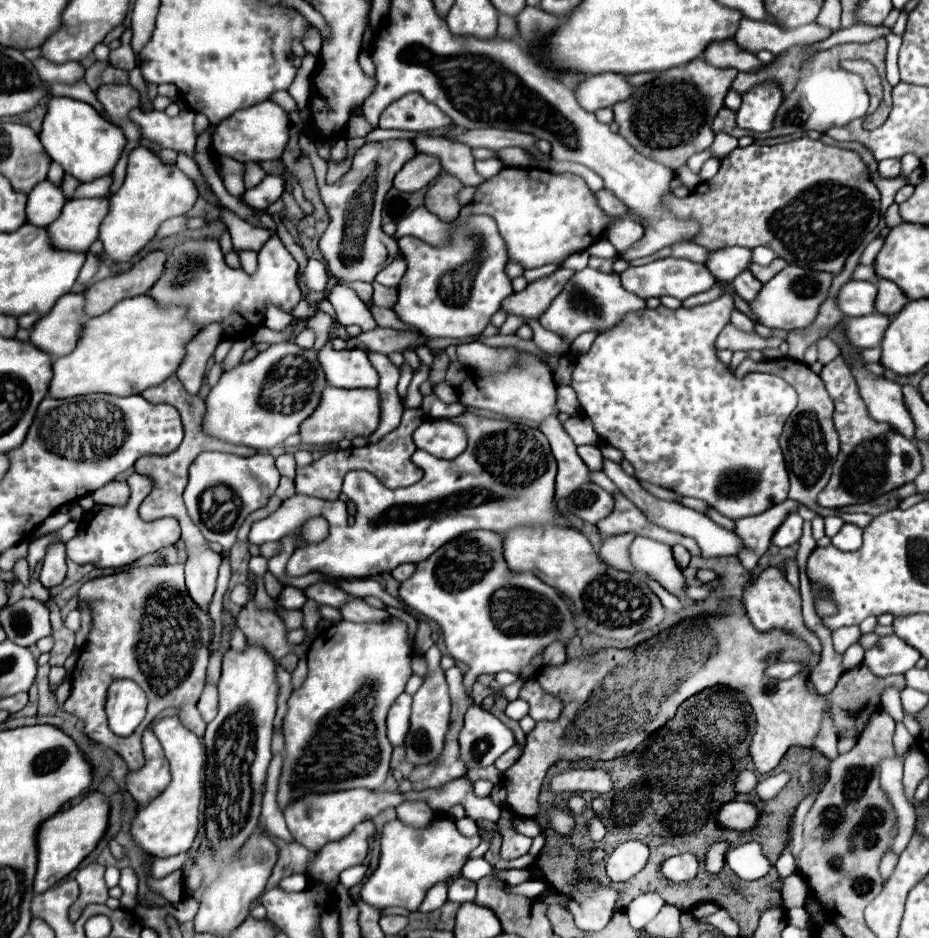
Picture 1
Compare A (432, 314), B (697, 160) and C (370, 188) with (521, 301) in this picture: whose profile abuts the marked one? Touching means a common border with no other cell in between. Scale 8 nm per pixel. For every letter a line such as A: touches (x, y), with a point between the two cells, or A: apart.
A: touches (504, 299)
B: apart
C: apart

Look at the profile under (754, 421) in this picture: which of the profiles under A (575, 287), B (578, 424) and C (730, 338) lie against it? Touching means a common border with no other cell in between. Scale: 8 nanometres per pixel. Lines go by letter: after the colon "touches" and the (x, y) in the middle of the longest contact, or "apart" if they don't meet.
A: touches (622, 322)
B: touches (593, 425)
C: touches (717, 337)

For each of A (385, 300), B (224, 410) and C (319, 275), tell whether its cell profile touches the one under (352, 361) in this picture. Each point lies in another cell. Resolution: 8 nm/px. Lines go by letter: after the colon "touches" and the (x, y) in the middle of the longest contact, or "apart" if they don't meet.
A: apart
B: touches (321, 368)
C: apart

